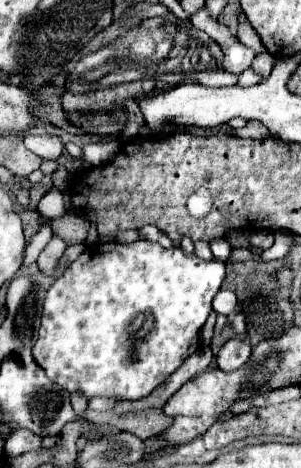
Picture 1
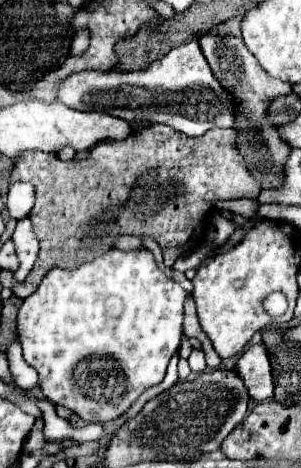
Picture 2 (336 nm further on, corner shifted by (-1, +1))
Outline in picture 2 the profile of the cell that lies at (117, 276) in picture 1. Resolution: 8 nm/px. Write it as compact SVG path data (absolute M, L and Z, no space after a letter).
M148 249L142 251L106 251L104 255L100 255L98 259L84 263L72 271L66 269L52 269L48 271L48 275L42 279L40 287L24 299L20 311L18 311L18 339L22 343L24 349L24 359L28 365L32 365L38 371L38 387L44 393L44 397L48 401L52 401L54 405L62 405L66 409L70 409L74 415L78 415L80 419L84 419L86 423L108 423L116 417L120 417L122 413L126 413L130 409L130 405L152 385L158 385L164 375L166 375L166 367L170 357L178 351L180 347L180 339L182 339L182 321L184 321L184 299L186 299L186 291L180 287L180 283L172 281L170 277L166 277L156 261L154 255Z

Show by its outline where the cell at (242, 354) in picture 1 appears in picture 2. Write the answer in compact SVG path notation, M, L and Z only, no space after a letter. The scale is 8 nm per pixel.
M252 345L238 361L236 365L238 375L242 377L248 395L256 401L262 403L272 397L274 385L272 385L272 367L268 361L268 353L264 345Z

